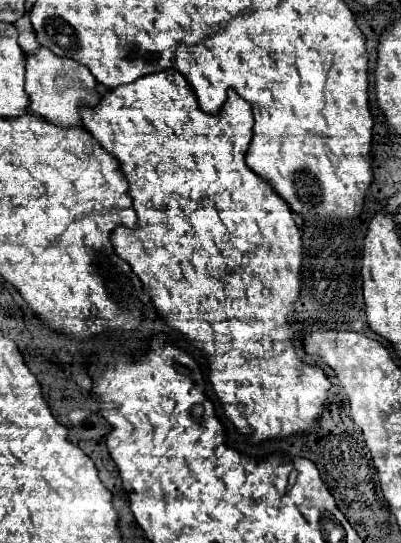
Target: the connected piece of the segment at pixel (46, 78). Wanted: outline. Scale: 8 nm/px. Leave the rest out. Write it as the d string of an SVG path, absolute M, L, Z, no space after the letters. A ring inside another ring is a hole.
M39 47L37 55L31 55L27 61L27 81L25 91L29 95L31 113L43 117L45 121L55 121L61 127L81 125L81 107L95 107L99 101L99 87L95 77L87 67L79 65L73 59L63 59L53 55L47 47Z

